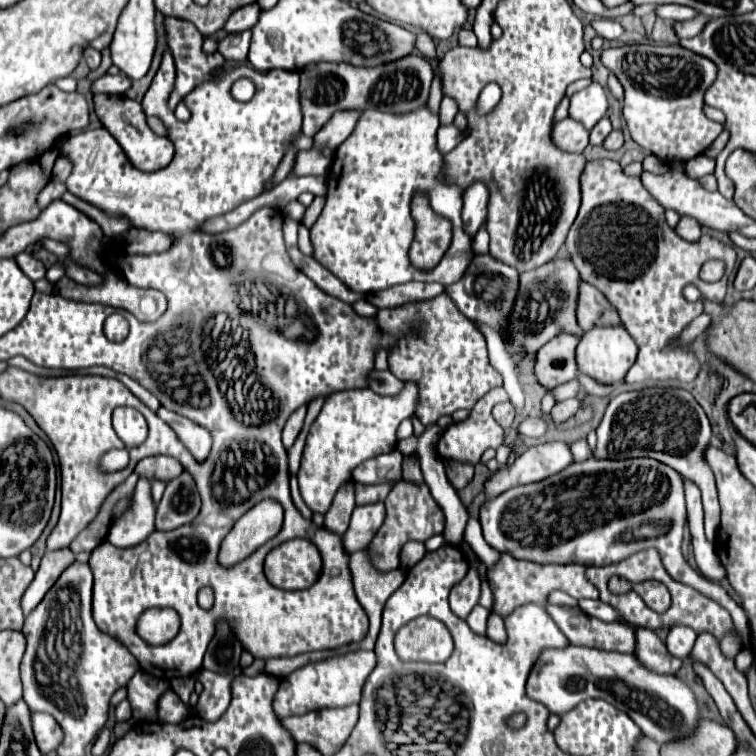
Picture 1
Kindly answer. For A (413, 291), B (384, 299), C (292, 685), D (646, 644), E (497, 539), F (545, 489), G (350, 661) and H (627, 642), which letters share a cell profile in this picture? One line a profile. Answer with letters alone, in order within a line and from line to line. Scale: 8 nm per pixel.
A B
C G
D
E F
H

